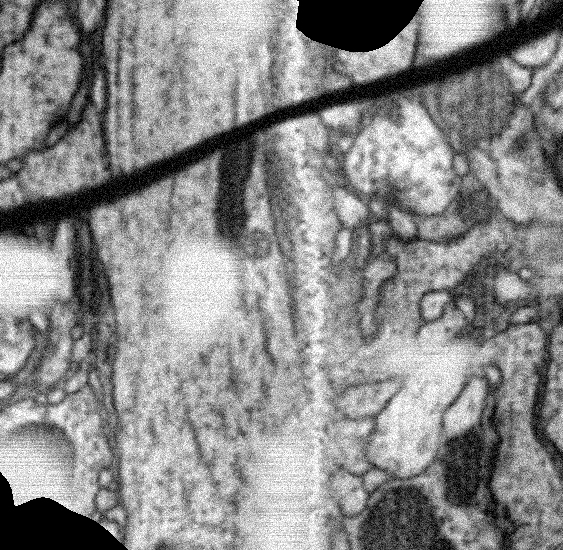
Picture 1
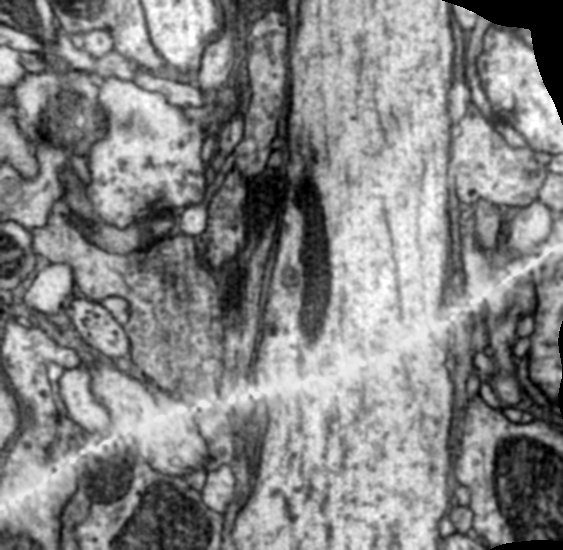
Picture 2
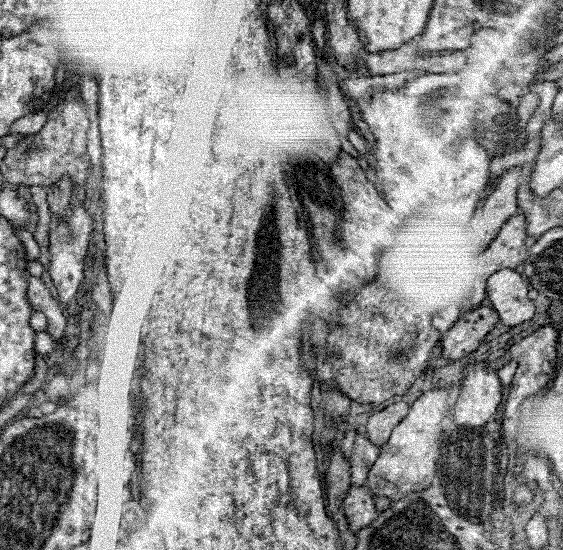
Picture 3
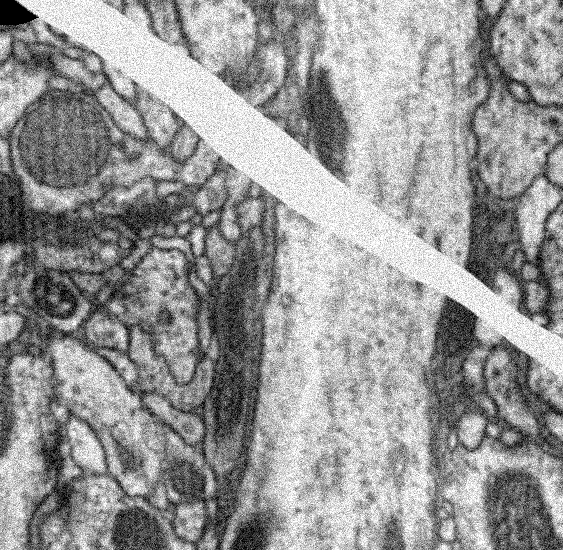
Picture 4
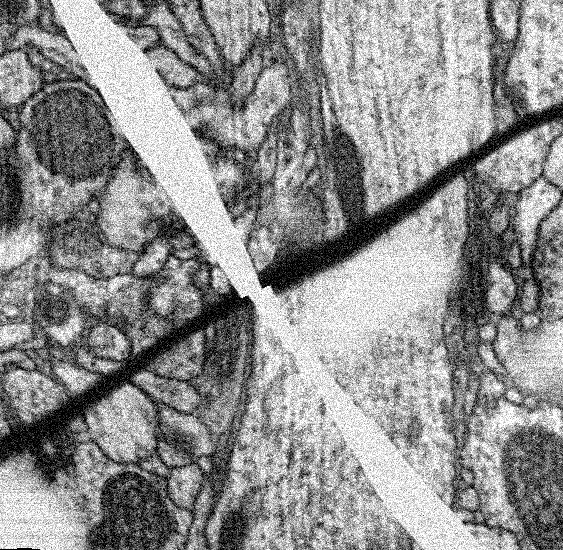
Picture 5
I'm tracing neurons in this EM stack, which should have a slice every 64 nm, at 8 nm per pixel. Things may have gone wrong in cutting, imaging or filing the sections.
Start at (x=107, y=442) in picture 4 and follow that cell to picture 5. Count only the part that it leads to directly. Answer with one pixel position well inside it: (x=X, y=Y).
(x=120, y=414)

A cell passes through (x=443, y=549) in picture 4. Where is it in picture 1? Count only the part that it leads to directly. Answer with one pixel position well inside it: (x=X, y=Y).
(x=118, y=515)

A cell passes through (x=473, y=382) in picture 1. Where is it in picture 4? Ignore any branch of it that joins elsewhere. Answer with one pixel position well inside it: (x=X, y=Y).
(x=88, y=454)

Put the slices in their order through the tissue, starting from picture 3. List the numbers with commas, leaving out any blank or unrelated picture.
3, 2, 1, 5, 4

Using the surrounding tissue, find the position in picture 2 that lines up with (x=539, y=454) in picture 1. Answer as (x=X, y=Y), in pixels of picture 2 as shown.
(x=12, y=454)

